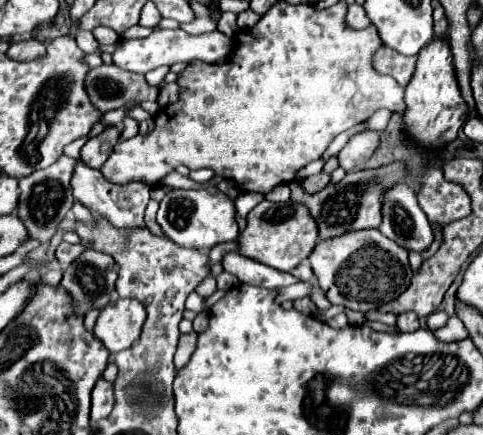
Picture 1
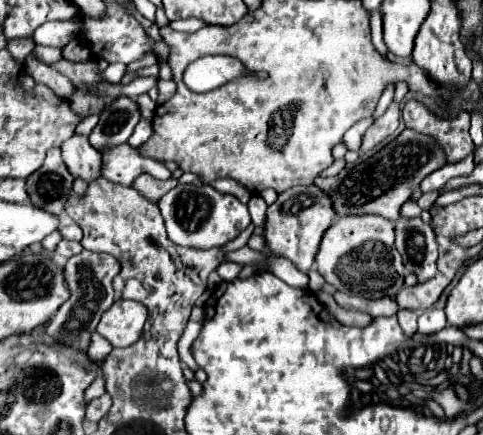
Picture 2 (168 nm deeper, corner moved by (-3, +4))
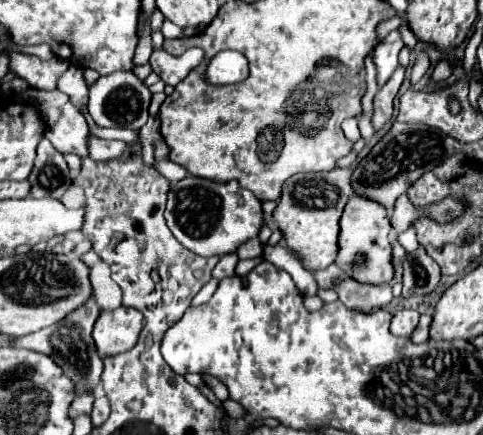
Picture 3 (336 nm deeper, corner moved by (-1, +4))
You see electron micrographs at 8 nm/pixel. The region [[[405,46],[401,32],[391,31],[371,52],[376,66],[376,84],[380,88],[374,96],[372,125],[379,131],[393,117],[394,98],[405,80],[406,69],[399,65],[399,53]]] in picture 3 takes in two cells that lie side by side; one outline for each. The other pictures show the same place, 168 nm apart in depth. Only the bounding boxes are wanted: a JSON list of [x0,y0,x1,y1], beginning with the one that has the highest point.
[[371,30,404,88],[371,65,406,131]]

